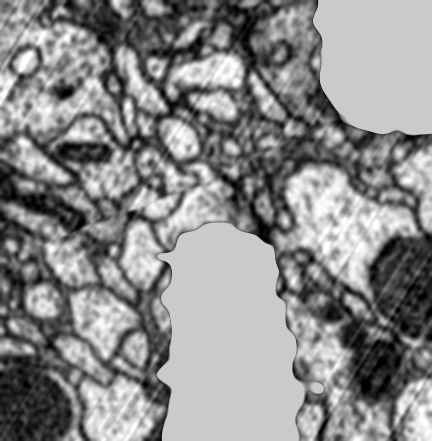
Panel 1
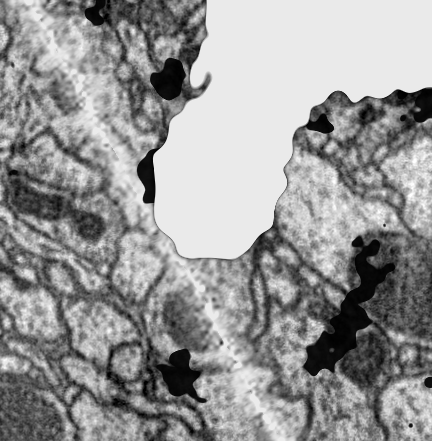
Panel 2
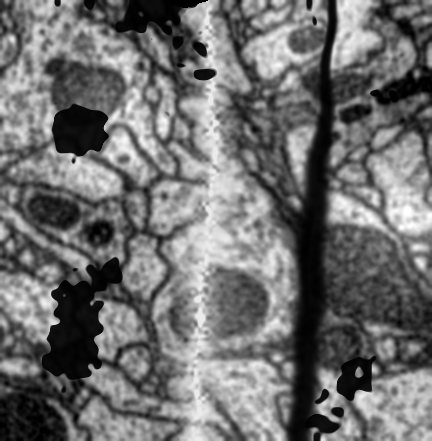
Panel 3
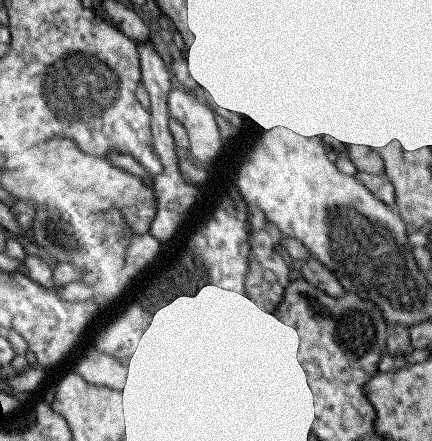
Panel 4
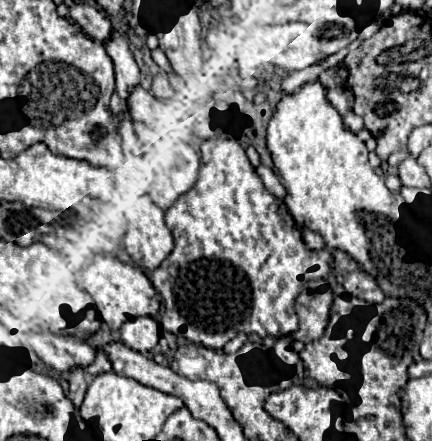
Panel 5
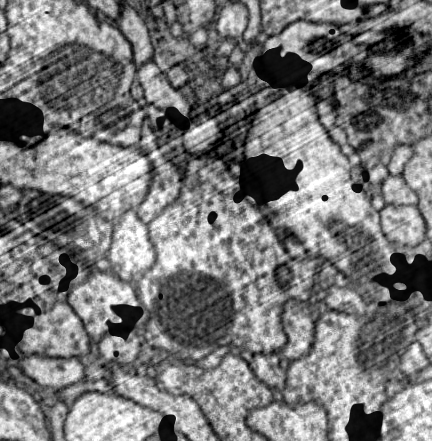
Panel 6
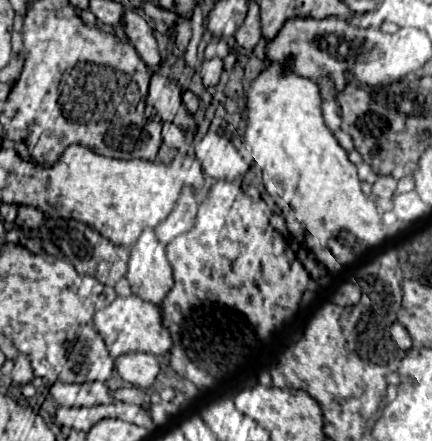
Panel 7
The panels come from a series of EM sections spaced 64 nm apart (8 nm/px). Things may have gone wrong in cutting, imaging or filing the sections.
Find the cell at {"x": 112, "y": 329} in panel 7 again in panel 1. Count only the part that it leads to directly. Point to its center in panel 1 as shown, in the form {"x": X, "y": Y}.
{"x": 99, "y": 316}

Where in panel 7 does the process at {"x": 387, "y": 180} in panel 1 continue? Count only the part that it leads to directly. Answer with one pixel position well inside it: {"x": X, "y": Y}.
{"x": 408, "y": 207}

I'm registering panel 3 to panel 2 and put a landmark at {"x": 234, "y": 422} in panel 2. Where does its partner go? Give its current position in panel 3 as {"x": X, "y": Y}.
{"x": 253, "y": 407}

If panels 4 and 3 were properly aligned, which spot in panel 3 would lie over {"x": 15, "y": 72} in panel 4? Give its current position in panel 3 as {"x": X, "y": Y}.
{"x": 24, "y": 79}

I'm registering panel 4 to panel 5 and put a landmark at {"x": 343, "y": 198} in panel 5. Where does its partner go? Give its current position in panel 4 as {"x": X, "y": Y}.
{"x": 298, "y": 183}

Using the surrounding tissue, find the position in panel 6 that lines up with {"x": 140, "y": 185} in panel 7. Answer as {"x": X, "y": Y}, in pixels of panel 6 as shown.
{"x": 125, "y": 167}

